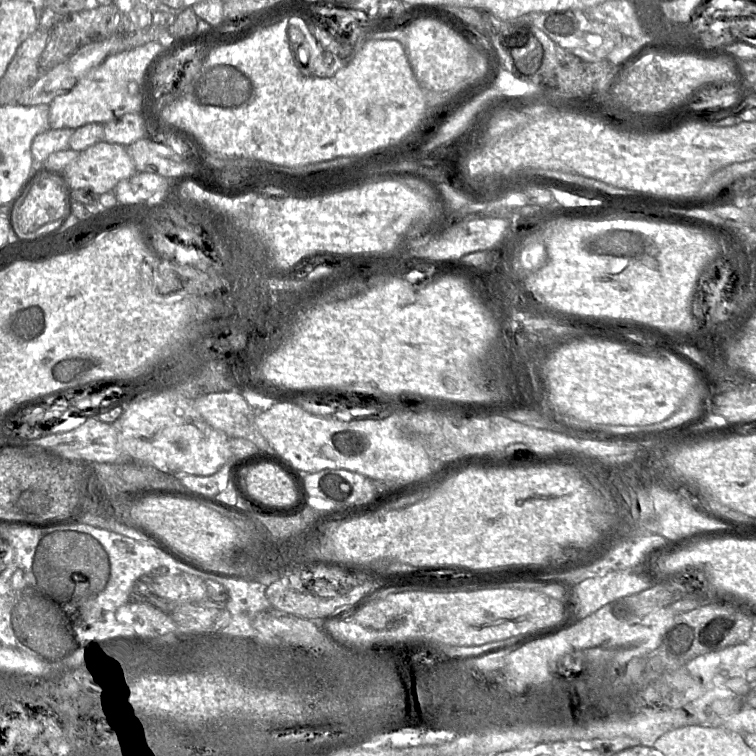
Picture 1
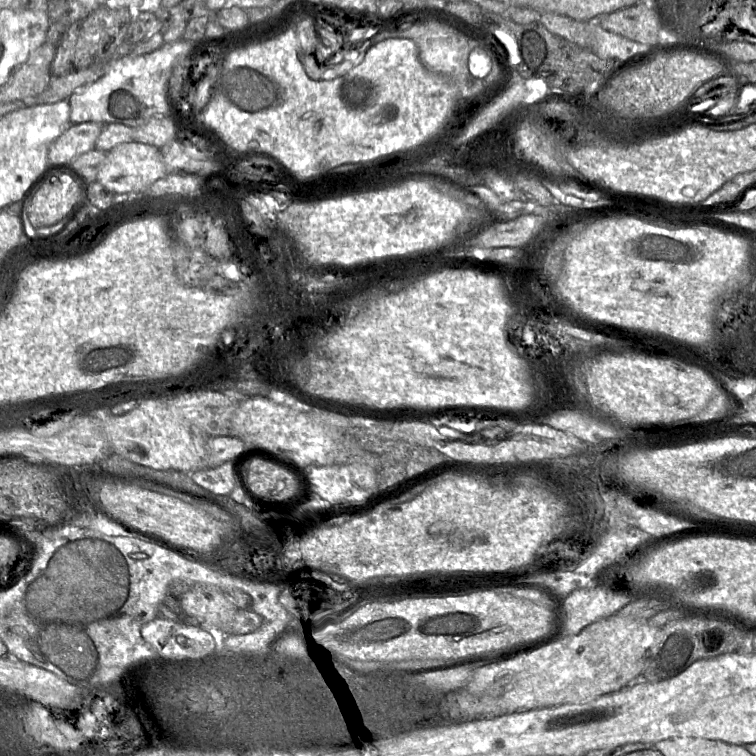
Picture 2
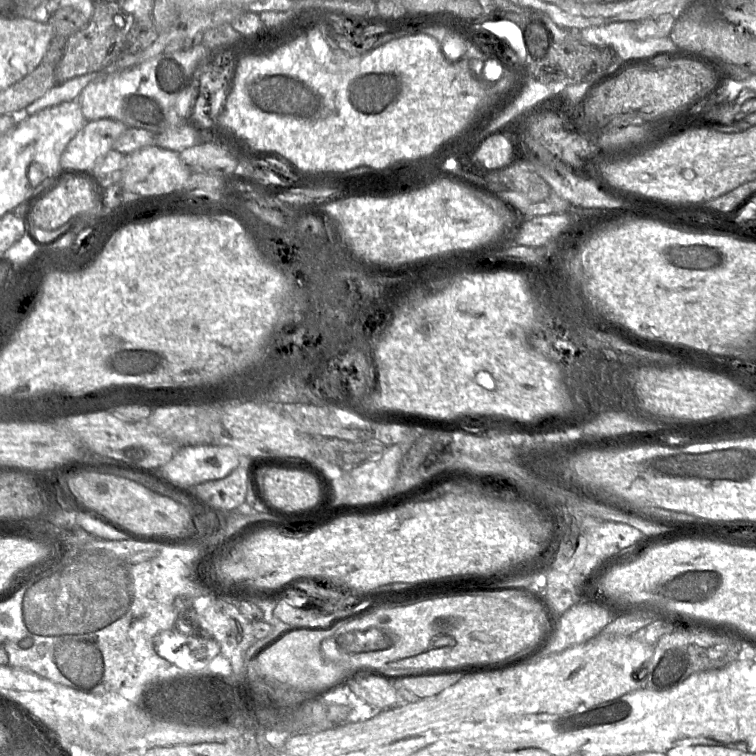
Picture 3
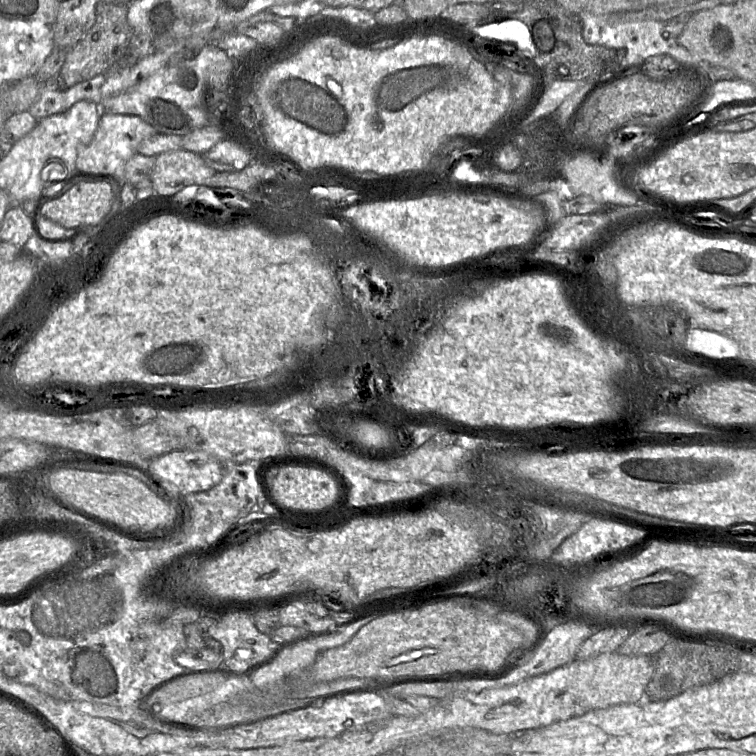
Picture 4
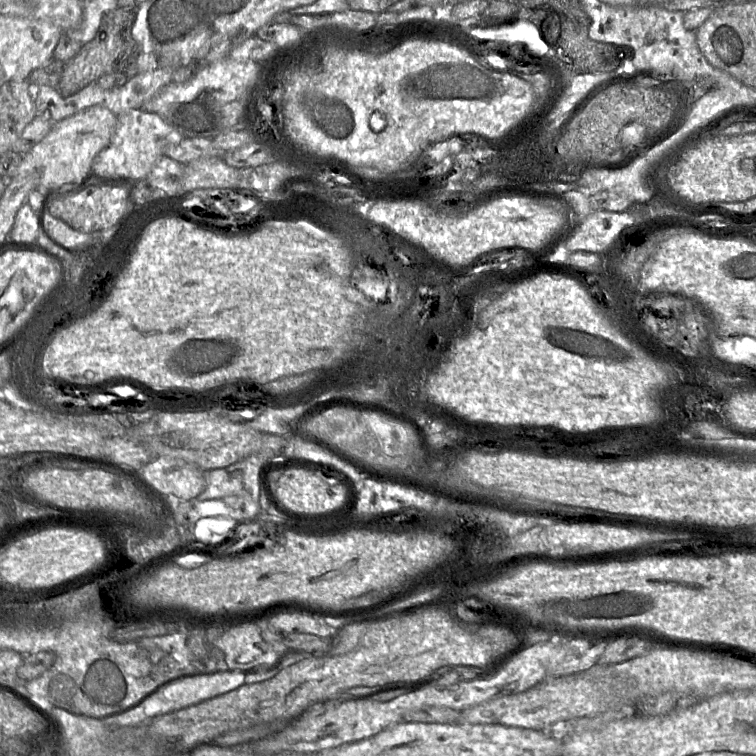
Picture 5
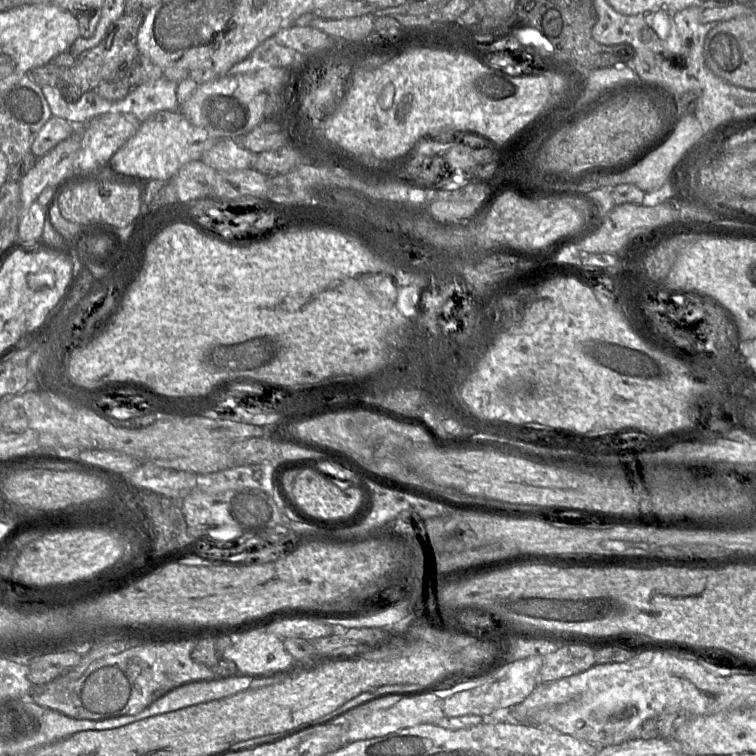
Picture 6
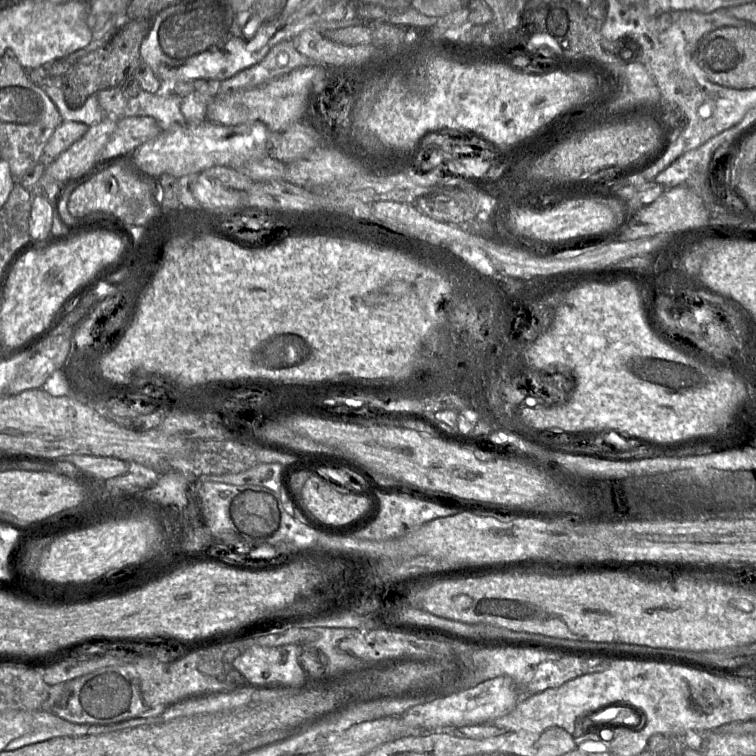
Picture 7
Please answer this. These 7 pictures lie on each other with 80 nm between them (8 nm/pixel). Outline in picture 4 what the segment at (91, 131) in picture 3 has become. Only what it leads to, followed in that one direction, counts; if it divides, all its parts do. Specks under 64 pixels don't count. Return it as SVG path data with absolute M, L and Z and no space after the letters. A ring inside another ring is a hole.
M102 113L92 141L77 155L76 168L91 174L122 177L126 163L137 153L140 143L157 133L138 116Z

